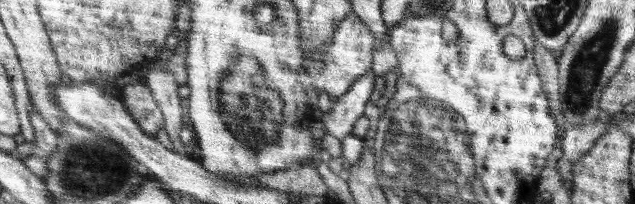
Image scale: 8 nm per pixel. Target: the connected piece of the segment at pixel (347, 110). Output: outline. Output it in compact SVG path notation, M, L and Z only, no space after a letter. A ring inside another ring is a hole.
M368 73L351 86L344 96L332 101L330 112L318 113L317 117L326 127L328 135L342 140L352 134L355 121L364 116L364 107L369 100L374 100L374 73Z

